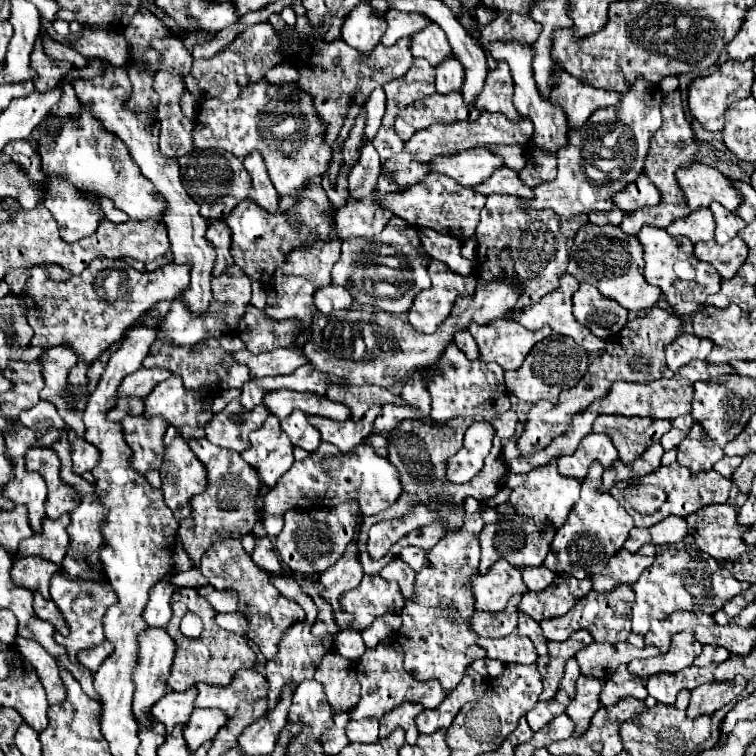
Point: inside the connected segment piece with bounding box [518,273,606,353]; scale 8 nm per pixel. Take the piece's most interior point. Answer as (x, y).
(555, 310)

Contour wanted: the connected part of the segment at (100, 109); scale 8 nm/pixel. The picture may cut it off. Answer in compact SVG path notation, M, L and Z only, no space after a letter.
M126 63L124 65L106 65L104 73L98 77L92 77L92 79L76 79L76 95L78 95L80 103L84 103L90 109L92 117L100 121L104 131L116 135L128 147L132 161L140 167L140 173L158 187L160 195L164 195L164 199L168 203L168 213L164 213L164 223L168 227L170 249L174 253L176 263L192 265L190 289L182 293L182 299L184 299L184 303L188 303L188 307L194 315L204 315L204 309L208 309L210 297L212 297L210 281L212 281L212 267L214 267L216 253L212 251L212 245L204 237L206 229L208 229L208 221L204 217L200 217L196 203L184 191L184 187L180 183L178 161L174 157L162 155L158 149L160 121L158 121L156 113L136 113L136 111L124 109L126 101L132 95L132 83L128 79Z

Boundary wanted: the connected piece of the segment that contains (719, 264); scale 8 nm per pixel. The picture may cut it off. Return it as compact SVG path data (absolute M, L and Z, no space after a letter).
M740 237L732 239L726 245L718 245L716 241L694 245L694 255L700 261L710 263L726 279L732 279L738 273L738 269L744 265L746 253L748 249L744 247L744 241Z

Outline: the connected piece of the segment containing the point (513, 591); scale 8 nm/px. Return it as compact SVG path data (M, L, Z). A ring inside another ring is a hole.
M500 559L488 575L472 577L472 587L476 595L476 611L500 613L506 609L512 595L524 595L528 587L522 581L518 569Z

